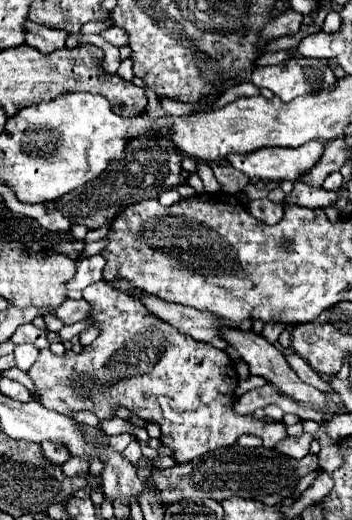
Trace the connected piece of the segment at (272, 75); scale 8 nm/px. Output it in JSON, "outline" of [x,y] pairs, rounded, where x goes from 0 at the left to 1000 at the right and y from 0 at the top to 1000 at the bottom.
{"outline":[[[827,110],[798,125],[724,129],[713,160],[770,171],[810,198],[821,198],[849,183],[940,167],[952,160],[952,144],[929,129],[923,113]]]}

